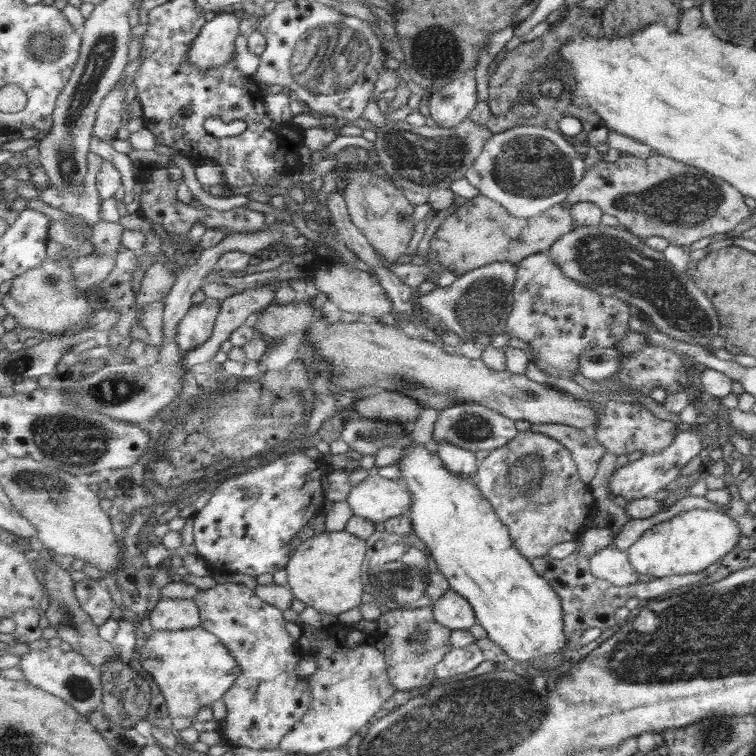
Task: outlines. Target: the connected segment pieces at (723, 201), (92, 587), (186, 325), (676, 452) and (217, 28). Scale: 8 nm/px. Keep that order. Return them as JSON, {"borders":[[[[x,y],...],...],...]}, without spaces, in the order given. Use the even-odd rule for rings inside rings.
{"borders":[[[[621,153],[616,161],[594,163],[583,171],[581,179],[567,194],[566,202],[570,205],[577,202],[591,202],[601,209],[602,213],[616,218],[618,226],[628,233],[641,239],[663,238],[668,244],[680,247],[688,246],[705,236],[721,237],[733,230],[750,214],[750,210],[745,206],[744,197],[721,178],[656,153],[644,159]]],[[[85,577],[77,581],[76,596],[81,607],[91,616],[97,626],[103,626],[111,616],[116,603],[102,582]]],[[[207,297],[189,309],[177,325],[176,344],[181,351],[199,348],[213,337],[221,306],[221,299]]],[[[680,427],[673,437],[673,441],[656,453],[641,455],[633,462],[627,461],[619,465],[612,472],[609,478],[609,488],[613,495],[619,495],[625,500],[633,498],[654,498],[655,493],[661,490],[671,480],[679,476],[681,471],[697,454],[704,454],[706,444],[700,442],[700,436],[693,431],[693,428]]],[[[229,10],[207,21],[191,43],[188,62],[200,70],[225,67],[235,55],[239,22],[235,13]]]]}

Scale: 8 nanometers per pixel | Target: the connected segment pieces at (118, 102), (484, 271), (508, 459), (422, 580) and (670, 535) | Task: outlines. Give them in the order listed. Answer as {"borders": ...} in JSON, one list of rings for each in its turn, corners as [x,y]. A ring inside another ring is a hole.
{"borders":[[[[120,81],[108,96],[103,98],[102,106],[99,108],[94,135],[109,144],[113,144],[116,139],[116,133],[122,127],[123,122],[123,103],[127,98],[127,90]]],[[[493,262],[491,264],[485,265],[484,267],[472,270],[471,272],[465,273],[463,276],[460,276],[455,283],[451,284],[451,286],[448,287],[439,287],[436,286],[433,291],[429,291],[427,294],[421,295],[419,293],[419,297],[415,297],[415,294],[413,293],[413,304],[420,304],[421,307],[424,308],[425,312],[427,314],[435,314],[435,316],[439,316],[441,320],[441,324],[443,325],[444,329],[453,332],[456,336],[463,339],[465,342],[474,342],[474,343],[480,343],[484,346],[487,345],[487,343],[490,341],[490,339],[494,338],[495,336],[504,333],[505,329],[505,322],[507,315],[509,314],[511,304],[512,304],[512,286],[514,283],[514,274],[515,274],[515,268],[514,266],[509,262]]],[[[527,430],[525,432],[518,433],[516,438],[513,438],[513,440],[507,442],[507,444],[503,447],[497,448],[496,450],[493,450],[493,452],[488,451],[487,456],[485,456],[484,460],[479,463],[479,470],[477,471],[477,474],[475,474],[474,479],[477,486],[481,489],[481,491],[483,491],[485,498],[491,503],[493,510],[496,513],[496,517],[504,523],[505,527],[508,528],[508,534],[512,538],[512,543],[515,544],[516,549],[527,560],[530,560],[531,558],[545,557],[549,548],[559,542],[577,541],[578,538],[590,528],[592,520],[597,518],[595,513],[595,500],[591,495],[588,485],[580,481],[575,463],[570,457],[569,451],[561,445],[560,442],[557,442],[553,438],[549,438],[548,434],[533,433],[528,432]]],[[[386,529],[377,530],[367,542],[368,561],[362,581],[364,593],[370,595],[374,603],[386,605],[390,610],[433,607],[451,589],[431,552],[414,533],[394,534]]],[[[685,510],[671,516],[669,520],[657,522],[645,530],[629,549],[625,550],[628,562],[637,574],[664,578],[672,575],[703,572],[709,565],[736,548],[740,538],[737,521],[727,513],[714,510]]]]}

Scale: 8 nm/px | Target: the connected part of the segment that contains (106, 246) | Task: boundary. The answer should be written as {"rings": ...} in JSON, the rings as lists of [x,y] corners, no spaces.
{"rings":[[[99,221],[91,226],[93,253],[75,258],[71,269],[77,279],[77,289],[92,290],[114,270],[116,258],[122,247],[125,226],[120,222]]]}

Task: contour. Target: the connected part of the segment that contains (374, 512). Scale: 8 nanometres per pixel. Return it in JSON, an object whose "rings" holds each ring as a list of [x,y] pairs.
{"rings":[[[367,475],[351,489],[348,503],[353,512],[371,522],[385,522],[391,517],[411,512],[413,496],[405,483],[380,475]]]}

